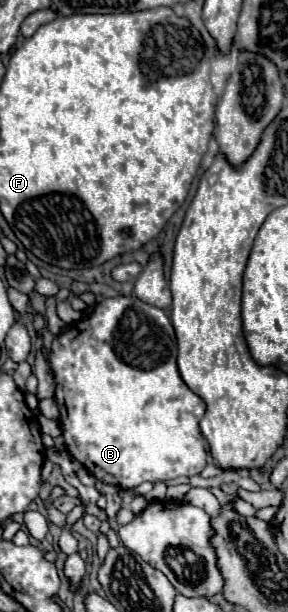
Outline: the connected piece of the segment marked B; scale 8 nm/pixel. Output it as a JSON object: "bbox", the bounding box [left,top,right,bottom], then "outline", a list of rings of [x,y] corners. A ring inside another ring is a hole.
{"bbox":[48,295,208,491],"outline":[[[134,295],[104,299],[90,317],[80,319],[64,333],[56,335],[50,349],[48,363],[56,381],[54,399],[60,409],[66,449],[98,481],[128,491],[144,481],[158,483],[176,477],[192,477],[206,467],[208,451],[200,431],[206,403],[192,393],[180,377],[174,327],[162,309],[142,303]]]}

